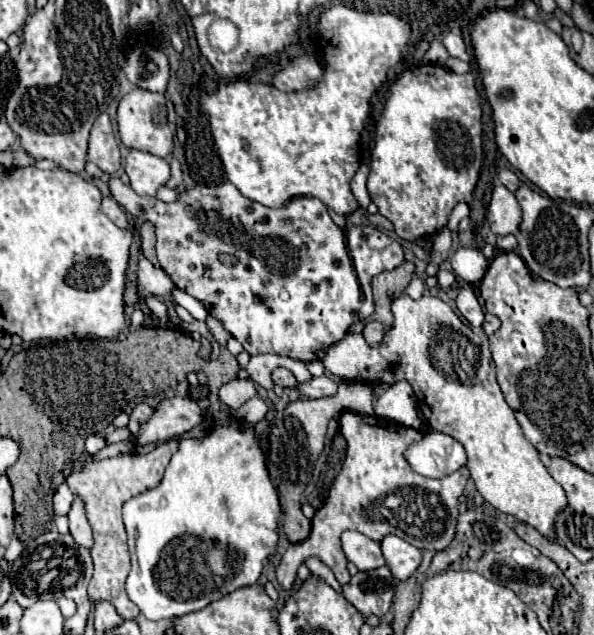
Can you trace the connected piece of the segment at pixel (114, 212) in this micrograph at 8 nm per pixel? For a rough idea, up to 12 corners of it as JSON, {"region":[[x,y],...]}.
{"region":[[102,199],[102,211],[120,227],[126,229],[126,215],[120,205]]}

